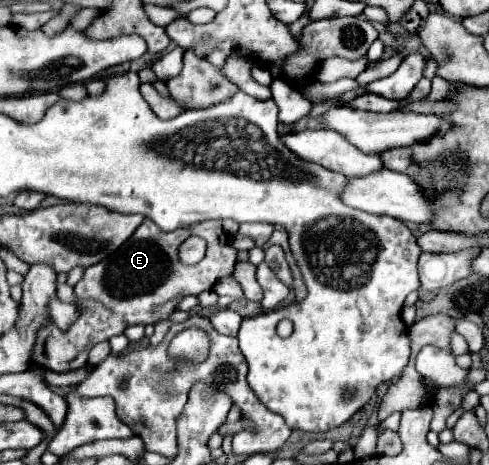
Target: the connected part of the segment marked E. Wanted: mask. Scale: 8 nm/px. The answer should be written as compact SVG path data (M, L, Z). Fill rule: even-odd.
M145 219L123 247L119 247L101 263L85 269L83 279L75 285L75 293L81 299L79 319L67 333L59 331L51 321L45 325L45 329L39 329L31 363L51 371L73 371L85 367L87 353L95 343L123 333L129 325L149 325L167 319L177 309L183 297L209 291L213 289L217 279L229 277L235 269L235 263L237 251L227 241L227 233L223 231L221 221L203 221L189 229L167 233L161 231L153 221ZM189 235L201 235L207 241L207 253L197 265L185 265L179 261L179 245ZM157 299L161 307L159 313L155 311ZM93 301L101 303L111 313L97 313L97 309L93 309Z

